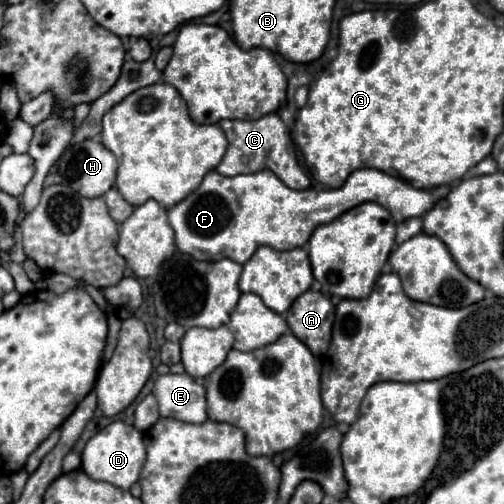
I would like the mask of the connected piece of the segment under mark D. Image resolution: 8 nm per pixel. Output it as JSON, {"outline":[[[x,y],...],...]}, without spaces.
{"outline":[[[116,420],[88,440],[82,452],[82,470],[94,480],[104,480],[122,490],[128,490],[134,482],[138,482],[144,460],[146,460],[146,448],[142,432],[136,430],[132,424],[126,424],[124,420]]]}

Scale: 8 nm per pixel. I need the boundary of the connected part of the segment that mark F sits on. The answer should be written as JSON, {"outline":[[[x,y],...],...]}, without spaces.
{"outline":[[[360,168],[352,172],[346,184],[336,190],[292,190],[270,170],[238,174],[234,178],[212,170],[204,176],[198,190],[168,210],[168,222],[174,228],[176,248],[182,254],[206,262],[230,258],[244,264],[260,246],[272,246],[276,250],[306,246],[318,226],[334,222],[338,216],[362,202],[376,202],[384,206],[392,214],[394,222],[400,224],[408,218],[426,214],[436,204],[436,196],[430,190],[418,190],[406,180],[374,168]]]}

